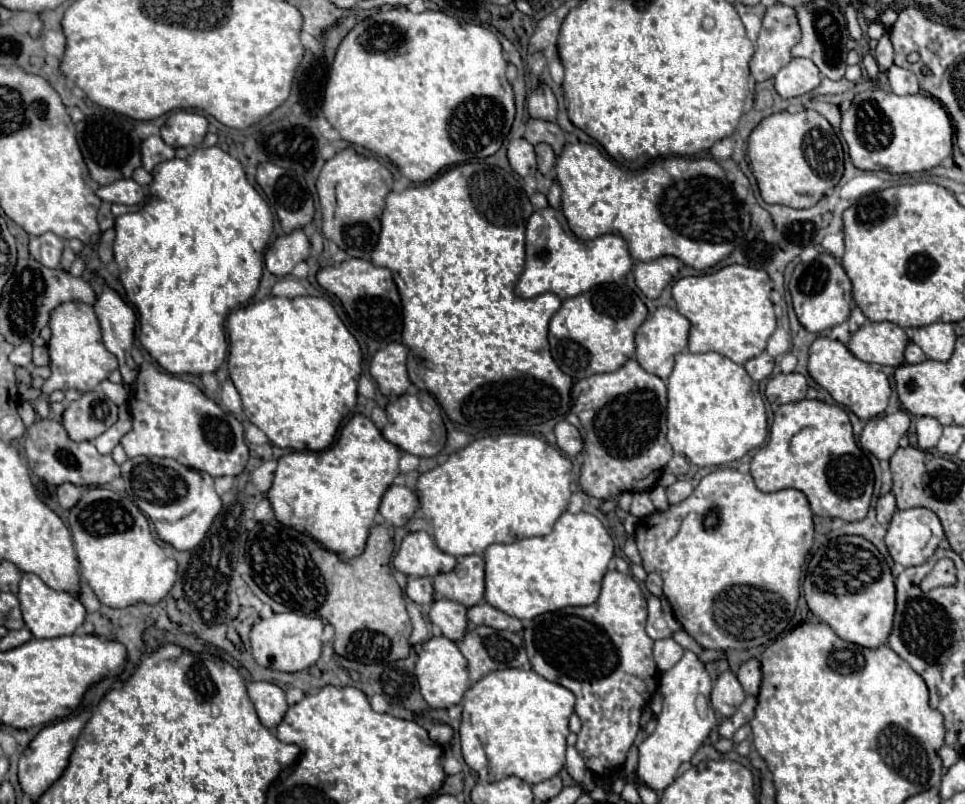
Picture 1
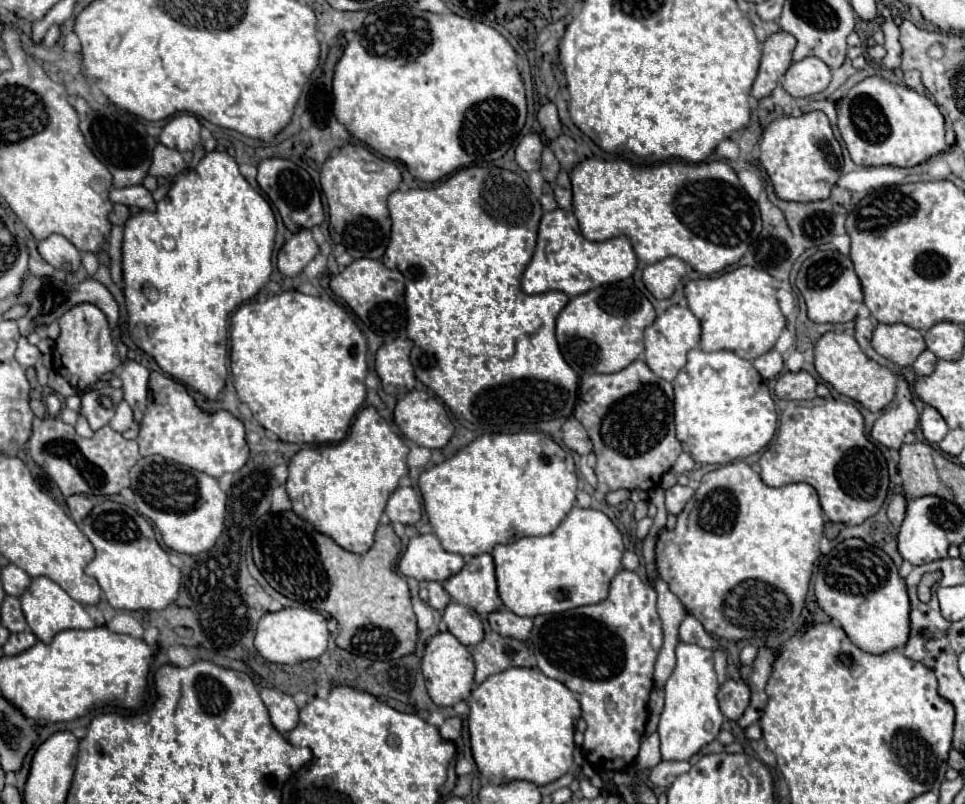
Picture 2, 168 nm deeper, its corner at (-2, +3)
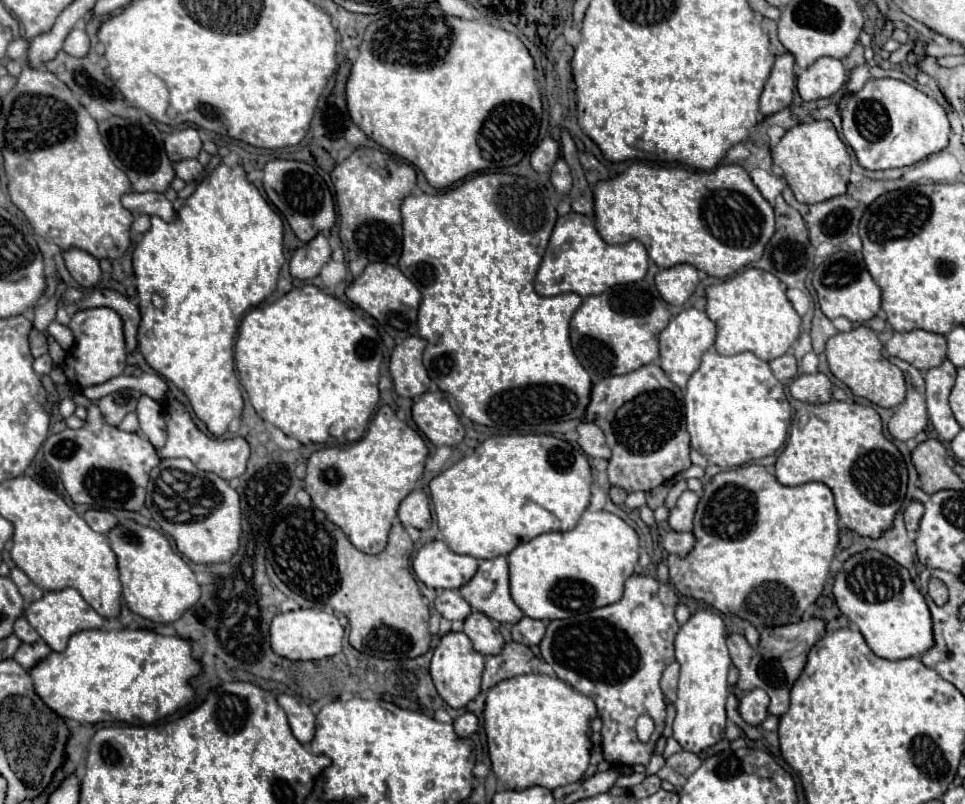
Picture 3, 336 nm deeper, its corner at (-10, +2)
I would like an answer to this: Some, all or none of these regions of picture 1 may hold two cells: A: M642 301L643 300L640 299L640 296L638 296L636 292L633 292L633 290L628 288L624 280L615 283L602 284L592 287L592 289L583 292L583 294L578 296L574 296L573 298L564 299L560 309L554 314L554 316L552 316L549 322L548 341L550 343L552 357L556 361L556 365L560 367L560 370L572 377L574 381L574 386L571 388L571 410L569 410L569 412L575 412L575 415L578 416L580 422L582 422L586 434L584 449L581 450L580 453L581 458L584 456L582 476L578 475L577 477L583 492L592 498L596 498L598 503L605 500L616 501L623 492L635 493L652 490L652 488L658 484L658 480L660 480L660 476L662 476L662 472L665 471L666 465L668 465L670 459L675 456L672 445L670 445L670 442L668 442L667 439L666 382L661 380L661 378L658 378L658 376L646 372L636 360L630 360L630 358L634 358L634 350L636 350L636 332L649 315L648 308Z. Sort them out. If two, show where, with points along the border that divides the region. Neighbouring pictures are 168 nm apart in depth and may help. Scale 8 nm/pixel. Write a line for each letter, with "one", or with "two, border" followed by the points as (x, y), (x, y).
A: two, border (629, 360), (613, 371), (593, 373), (574, 382)

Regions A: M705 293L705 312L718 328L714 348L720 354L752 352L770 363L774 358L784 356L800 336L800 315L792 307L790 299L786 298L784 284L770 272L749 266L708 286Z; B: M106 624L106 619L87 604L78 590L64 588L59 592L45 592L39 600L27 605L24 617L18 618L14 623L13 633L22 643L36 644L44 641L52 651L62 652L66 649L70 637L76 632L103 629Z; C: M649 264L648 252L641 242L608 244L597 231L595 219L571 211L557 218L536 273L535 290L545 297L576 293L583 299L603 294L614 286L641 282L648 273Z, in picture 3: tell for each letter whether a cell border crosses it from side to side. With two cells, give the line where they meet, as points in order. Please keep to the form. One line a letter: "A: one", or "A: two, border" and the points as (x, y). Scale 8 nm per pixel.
A: one
B: two, border (24, 616), (33, 628), (41, 640)
C: one

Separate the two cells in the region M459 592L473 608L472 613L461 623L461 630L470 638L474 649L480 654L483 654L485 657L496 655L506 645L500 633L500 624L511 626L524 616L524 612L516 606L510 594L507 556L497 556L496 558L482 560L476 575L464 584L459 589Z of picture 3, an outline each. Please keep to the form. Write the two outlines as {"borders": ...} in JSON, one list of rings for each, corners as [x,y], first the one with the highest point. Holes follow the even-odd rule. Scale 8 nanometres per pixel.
{"borders":[[[[507,556],[482,560],[476,575],[459,592],[473,611],[482,612],[499,624],[511,626],[524,616],[510,594]]],[[[472,611],[461,623],[461,630],[470,638],[474,649],[485,657],[496,655],[506,645],[499,622],[482,612]]]]}

